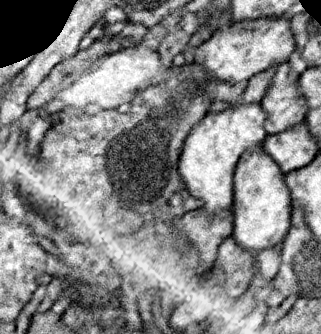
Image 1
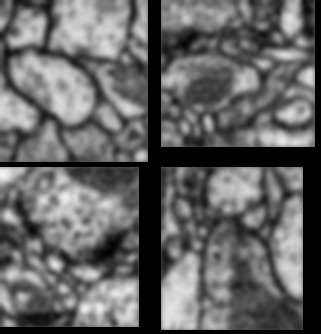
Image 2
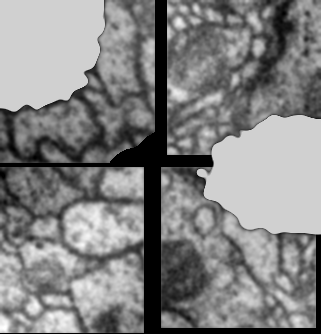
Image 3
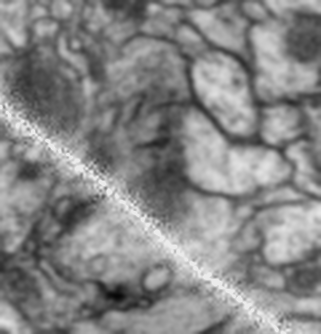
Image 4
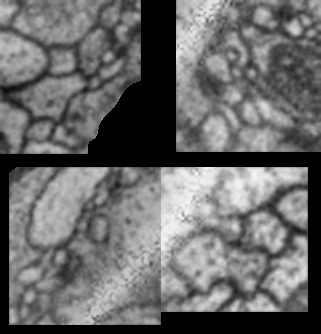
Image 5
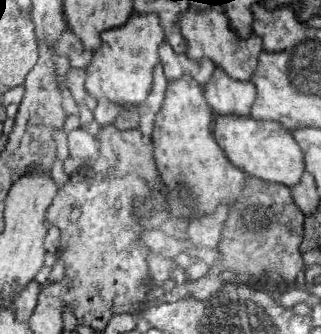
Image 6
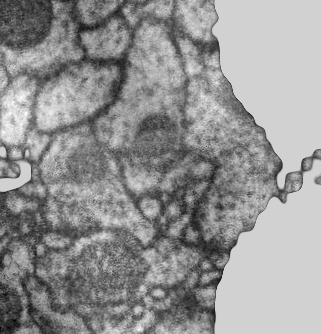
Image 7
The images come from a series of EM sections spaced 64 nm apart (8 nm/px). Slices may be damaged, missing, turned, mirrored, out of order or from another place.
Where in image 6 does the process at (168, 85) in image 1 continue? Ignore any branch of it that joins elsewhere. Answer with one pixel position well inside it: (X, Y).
(120, 195)

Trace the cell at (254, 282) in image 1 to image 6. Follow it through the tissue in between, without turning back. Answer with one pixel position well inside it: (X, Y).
(316, 227)

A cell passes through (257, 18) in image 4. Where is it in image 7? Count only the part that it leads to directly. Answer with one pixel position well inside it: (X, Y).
(0, 81)

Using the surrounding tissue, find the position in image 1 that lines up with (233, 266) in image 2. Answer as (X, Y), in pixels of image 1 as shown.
(168, 104)

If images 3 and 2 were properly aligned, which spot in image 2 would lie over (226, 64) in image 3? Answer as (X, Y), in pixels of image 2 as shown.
(193, 70)

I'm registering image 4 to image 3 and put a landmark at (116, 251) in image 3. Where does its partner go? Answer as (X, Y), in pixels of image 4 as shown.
(255, 90)

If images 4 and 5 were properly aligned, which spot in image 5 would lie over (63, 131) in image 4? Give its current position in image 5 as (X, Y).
(266, 76)

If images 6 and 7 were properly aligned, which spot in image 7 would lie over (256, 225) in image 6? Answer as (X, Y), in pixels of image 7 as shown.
(86, 166)

